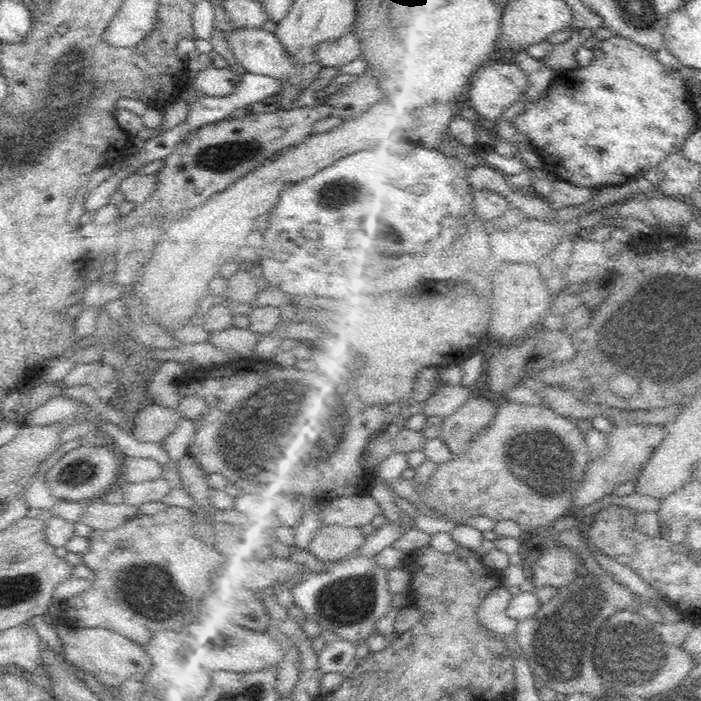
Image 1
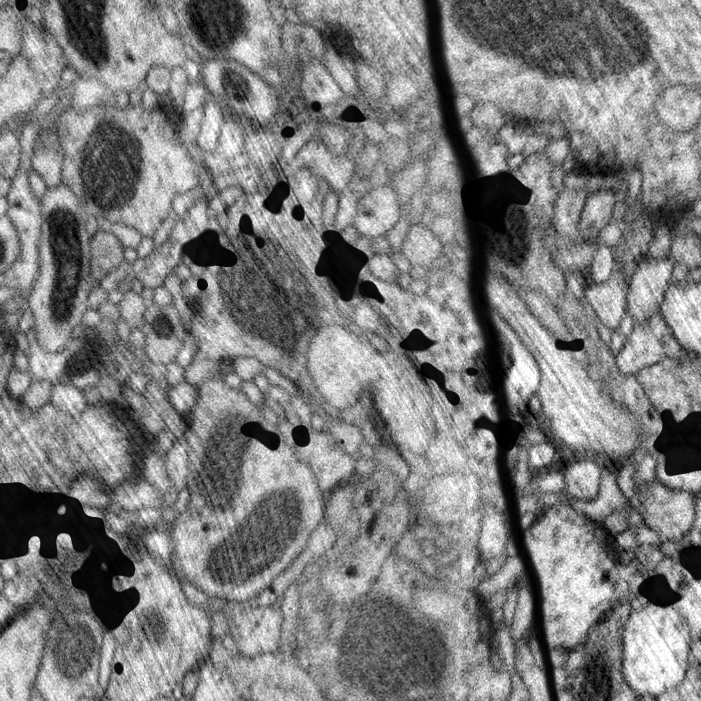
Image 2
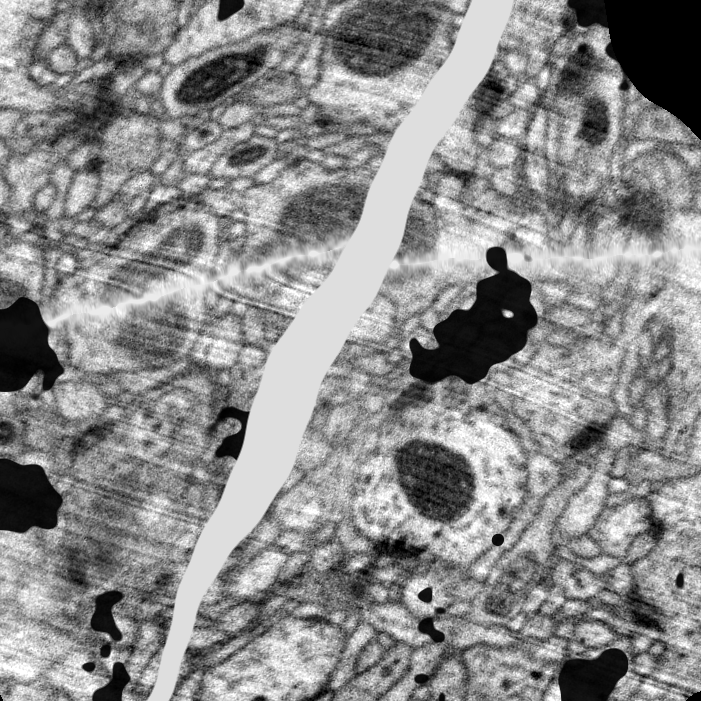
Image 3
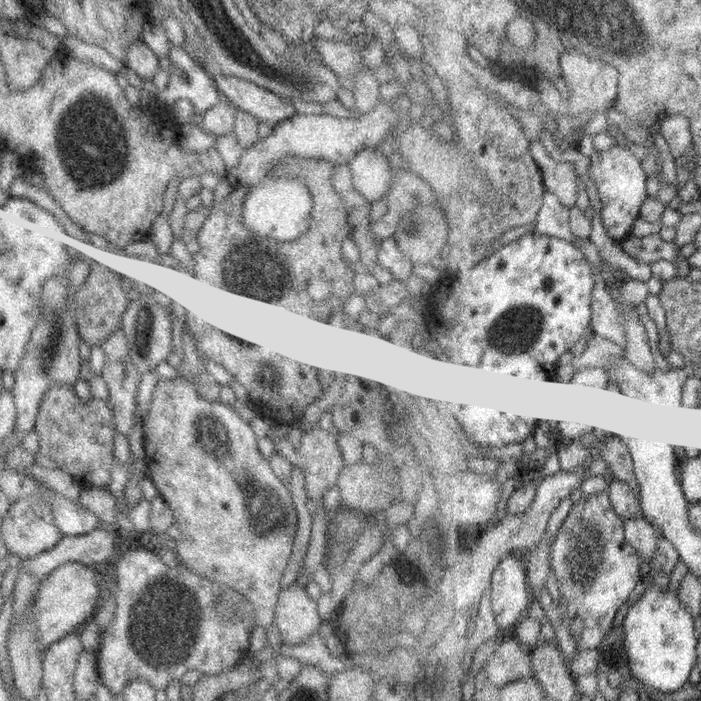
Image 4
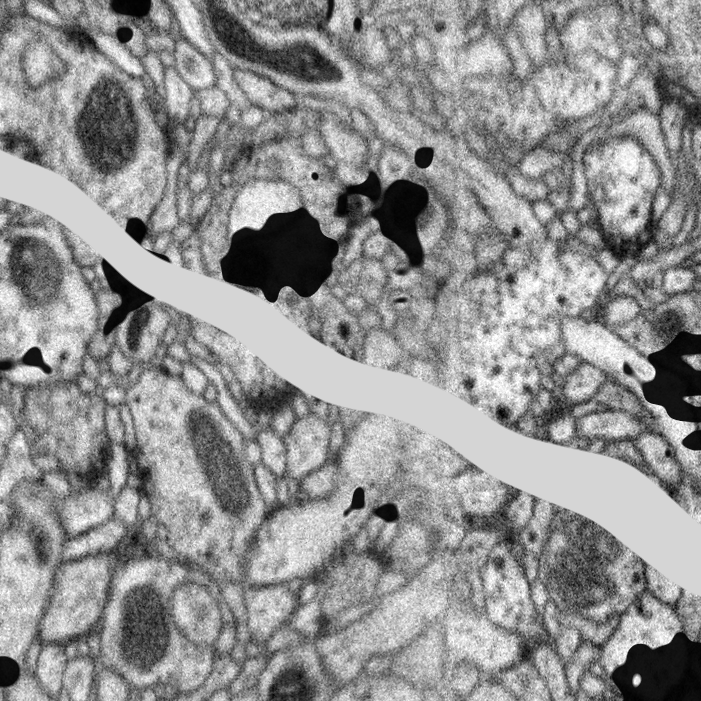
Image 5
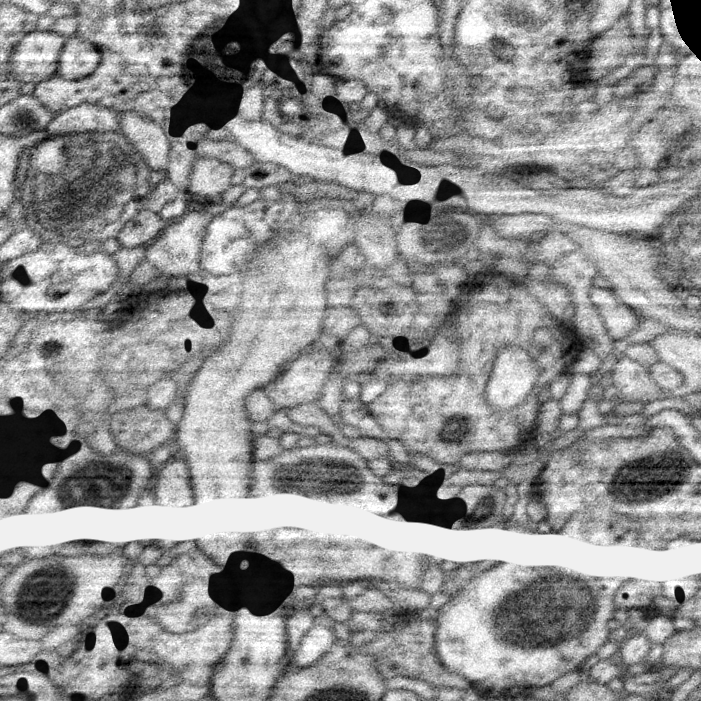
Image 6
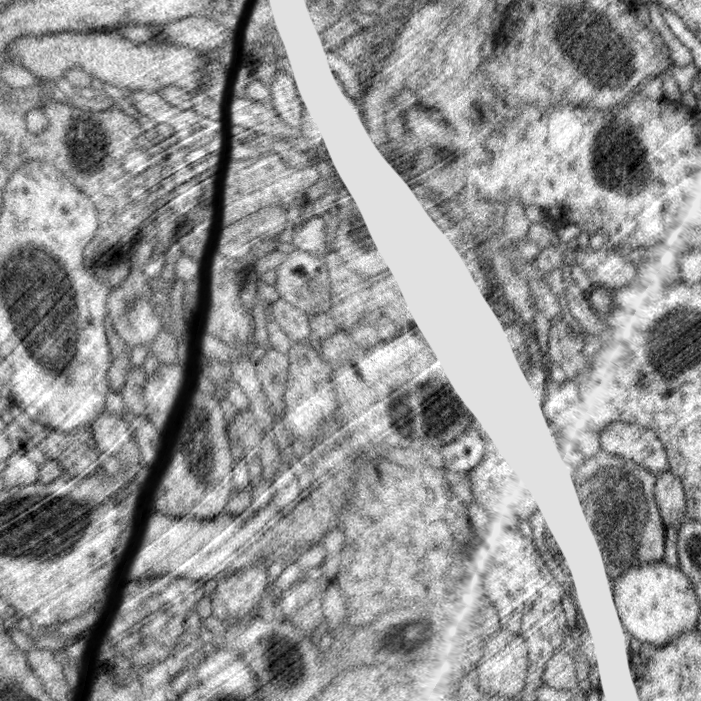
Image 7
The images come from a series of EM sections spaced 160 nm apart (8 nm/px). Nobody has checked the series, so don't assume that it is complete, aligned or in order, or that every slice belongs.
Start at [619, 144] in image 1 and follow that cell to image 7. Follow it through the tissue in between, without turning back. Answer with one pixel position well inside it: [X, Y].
[614, 521]

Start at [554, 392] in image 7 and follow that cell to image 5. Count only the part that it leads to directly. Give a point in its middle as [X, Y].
[585, 383]

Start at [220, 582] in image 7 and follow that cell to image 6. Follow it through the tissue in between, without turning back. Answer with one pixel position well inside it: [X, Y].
[171, 489]

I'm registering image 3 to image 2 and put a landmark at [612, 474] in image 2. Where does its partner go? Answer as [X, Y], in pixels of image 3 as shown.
[390, 667]

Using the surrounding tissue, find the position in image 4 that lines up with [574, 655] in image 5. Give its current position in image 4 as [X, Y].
[579, 646]

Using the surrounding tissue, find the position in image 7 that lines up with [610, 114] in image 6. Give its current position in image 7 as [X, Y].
[469, 38]

